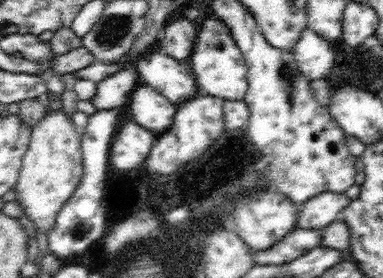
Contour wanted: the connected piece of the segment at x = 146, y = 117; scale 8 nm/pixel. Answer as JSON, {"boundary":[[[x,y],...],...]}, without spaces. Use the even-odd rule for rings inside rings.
{"boundary":[[[140,84],[126,106],[129,118],[157,136],[167,133],[175,123],[177,107],[148,85]]]}

